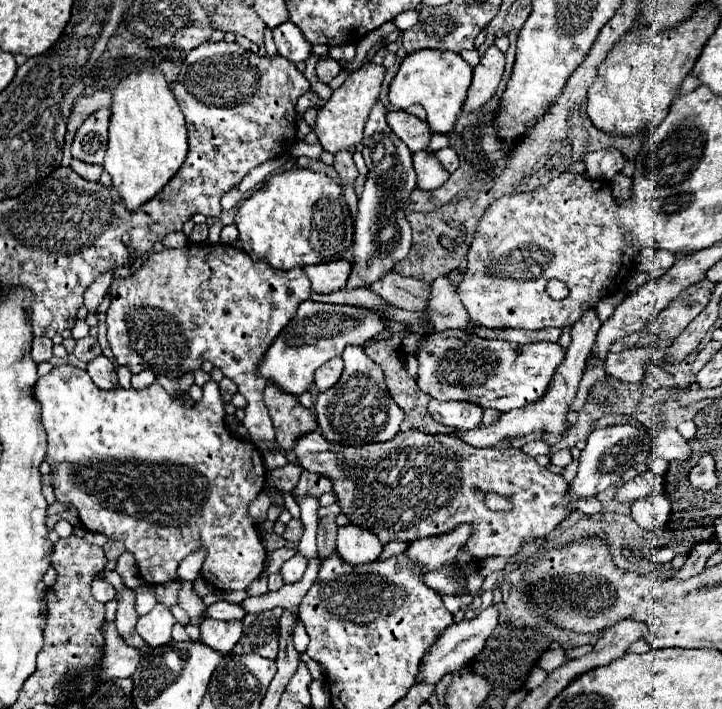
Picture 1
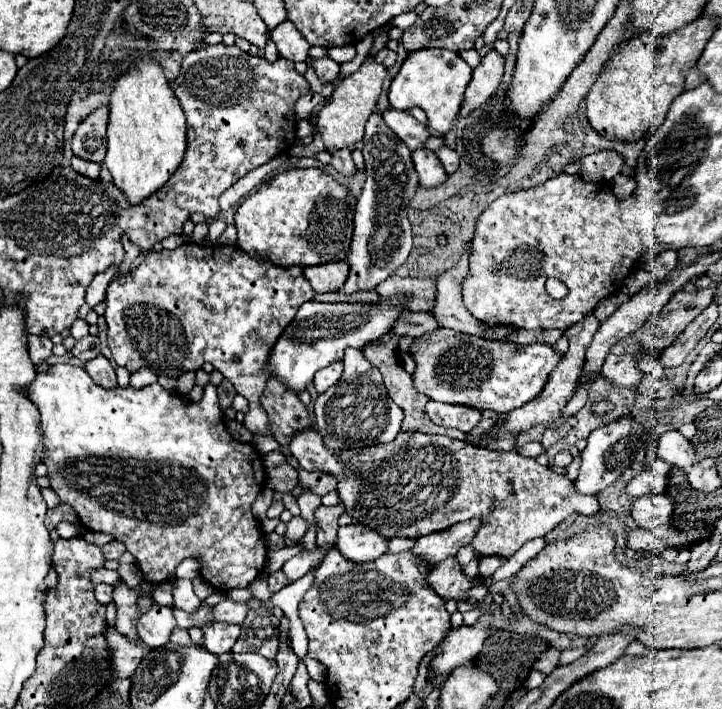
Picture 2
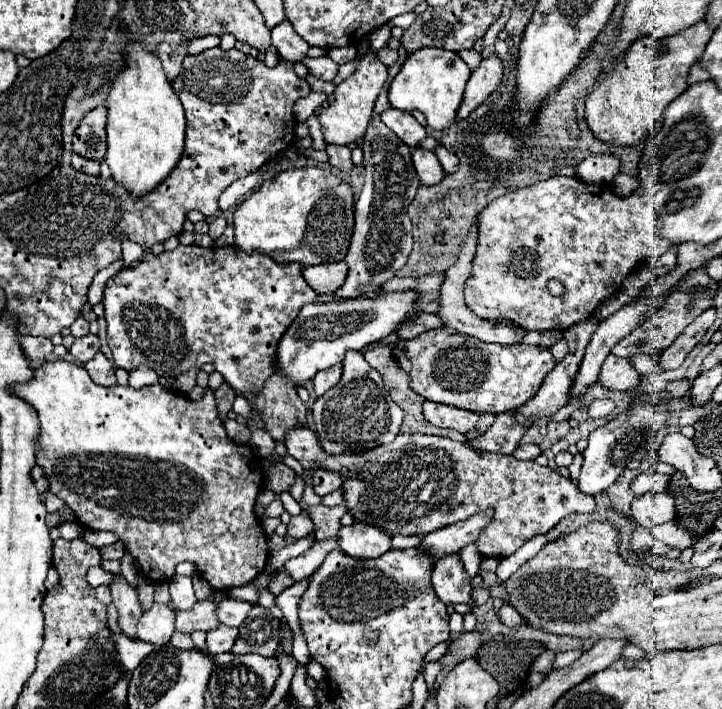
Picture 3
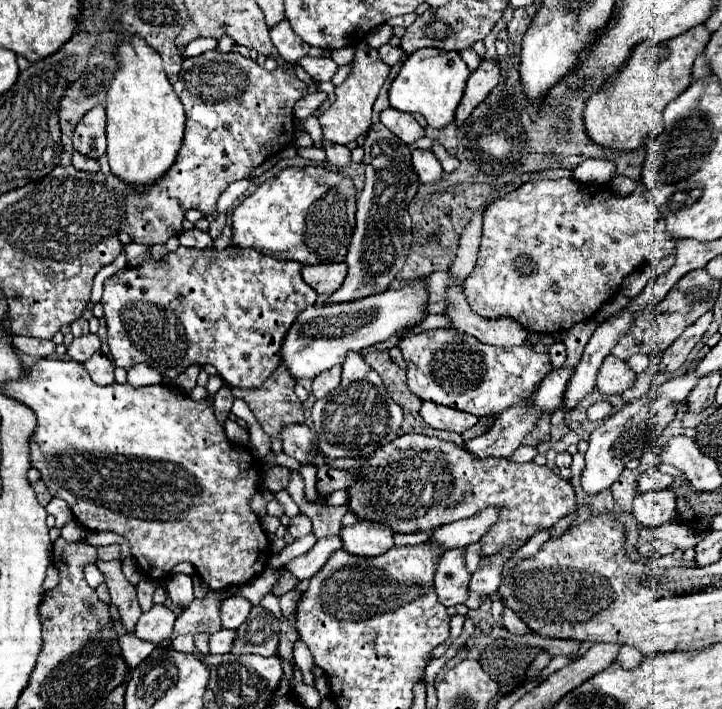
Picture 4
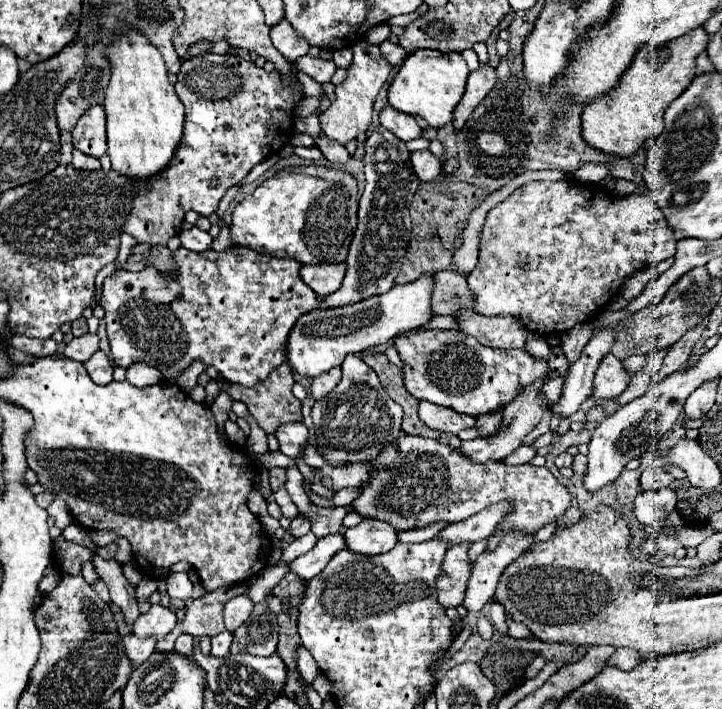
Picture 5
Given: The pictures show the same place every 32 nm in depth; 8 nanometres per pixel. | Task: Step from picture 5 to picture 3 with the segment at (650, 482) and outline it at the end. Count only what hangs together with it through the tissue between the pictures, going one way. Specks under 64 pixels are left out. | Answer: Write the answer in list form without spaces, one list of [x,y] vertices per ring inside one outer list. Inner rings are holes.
[[[650,468],[650,470],[640,472],[640,474],[636,476],[636,480],[632,482],[632,492],[634,492],[636,496],[646,494],[646,492],[650,492],[650,490],[662,492],[662,490],[666,490],[668,482],[670,482],[668,476],[660,474],[656,468]]]

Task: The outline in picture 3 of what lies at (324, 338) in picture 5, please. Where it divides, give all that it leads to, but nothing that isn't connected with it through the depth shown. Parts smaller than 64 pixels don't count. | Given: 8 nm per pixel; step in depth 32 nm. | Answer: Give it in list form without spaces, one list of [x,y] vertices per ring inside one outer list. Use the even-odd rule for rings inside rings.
[[[408,290],[376,294],[374,298],[360,298],[348,302],[306,304],[278,344],[276,368],[280,368],[284,376],[300,386],[306,380],[312,380],[316,372],[342,362],[346,350],[362,350],[370,344],[376,344],[396,332],[398,326],[402,326],[404,322],[416,318],[416,300],[418,292]]]

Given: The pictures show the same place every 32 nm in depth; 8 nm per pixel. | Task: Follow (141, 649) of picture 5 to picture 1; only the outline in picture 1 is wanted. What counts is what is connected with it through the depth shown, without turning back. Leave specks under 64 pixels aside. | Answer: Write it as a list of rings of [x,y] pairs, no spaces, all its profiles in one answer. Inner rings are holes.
[[[106,622],[104,628],[104,660],[102,660],[102,672],[100,678],[130,678],[132,672],[136,670],[142,652],[136,648],[128,648],[124,638],[116,632],[114,622]]]

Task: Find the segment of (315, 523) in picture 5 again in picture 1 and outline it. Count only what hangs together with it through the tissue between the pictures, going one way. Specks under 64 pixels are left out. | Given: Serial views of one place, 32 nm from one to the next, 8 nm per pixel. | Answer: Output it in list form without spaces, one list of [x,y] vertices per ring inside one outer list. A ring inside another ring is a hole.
[[[334,504],[334,506],[328,506],[328,508],[318,508],[318,554],[320,558],[328,558],[328,554],[332,554],[334,550],[334,544],[336,544],[336,516],[340,514],[340,506]]]

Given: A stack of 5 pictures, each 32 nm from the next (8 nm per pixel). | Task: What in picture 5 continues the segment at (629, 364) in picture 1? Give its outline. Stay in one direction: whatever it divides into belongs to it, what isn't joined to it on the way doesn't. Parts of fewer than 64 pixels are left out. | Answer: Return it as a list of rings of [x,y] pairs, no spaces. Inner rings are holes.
[[[606,354],[594,374],[592,396],[602,402],[618,398],[628,384],[630,384],[630,374],[622,366],[622,362],[614,354]]]

